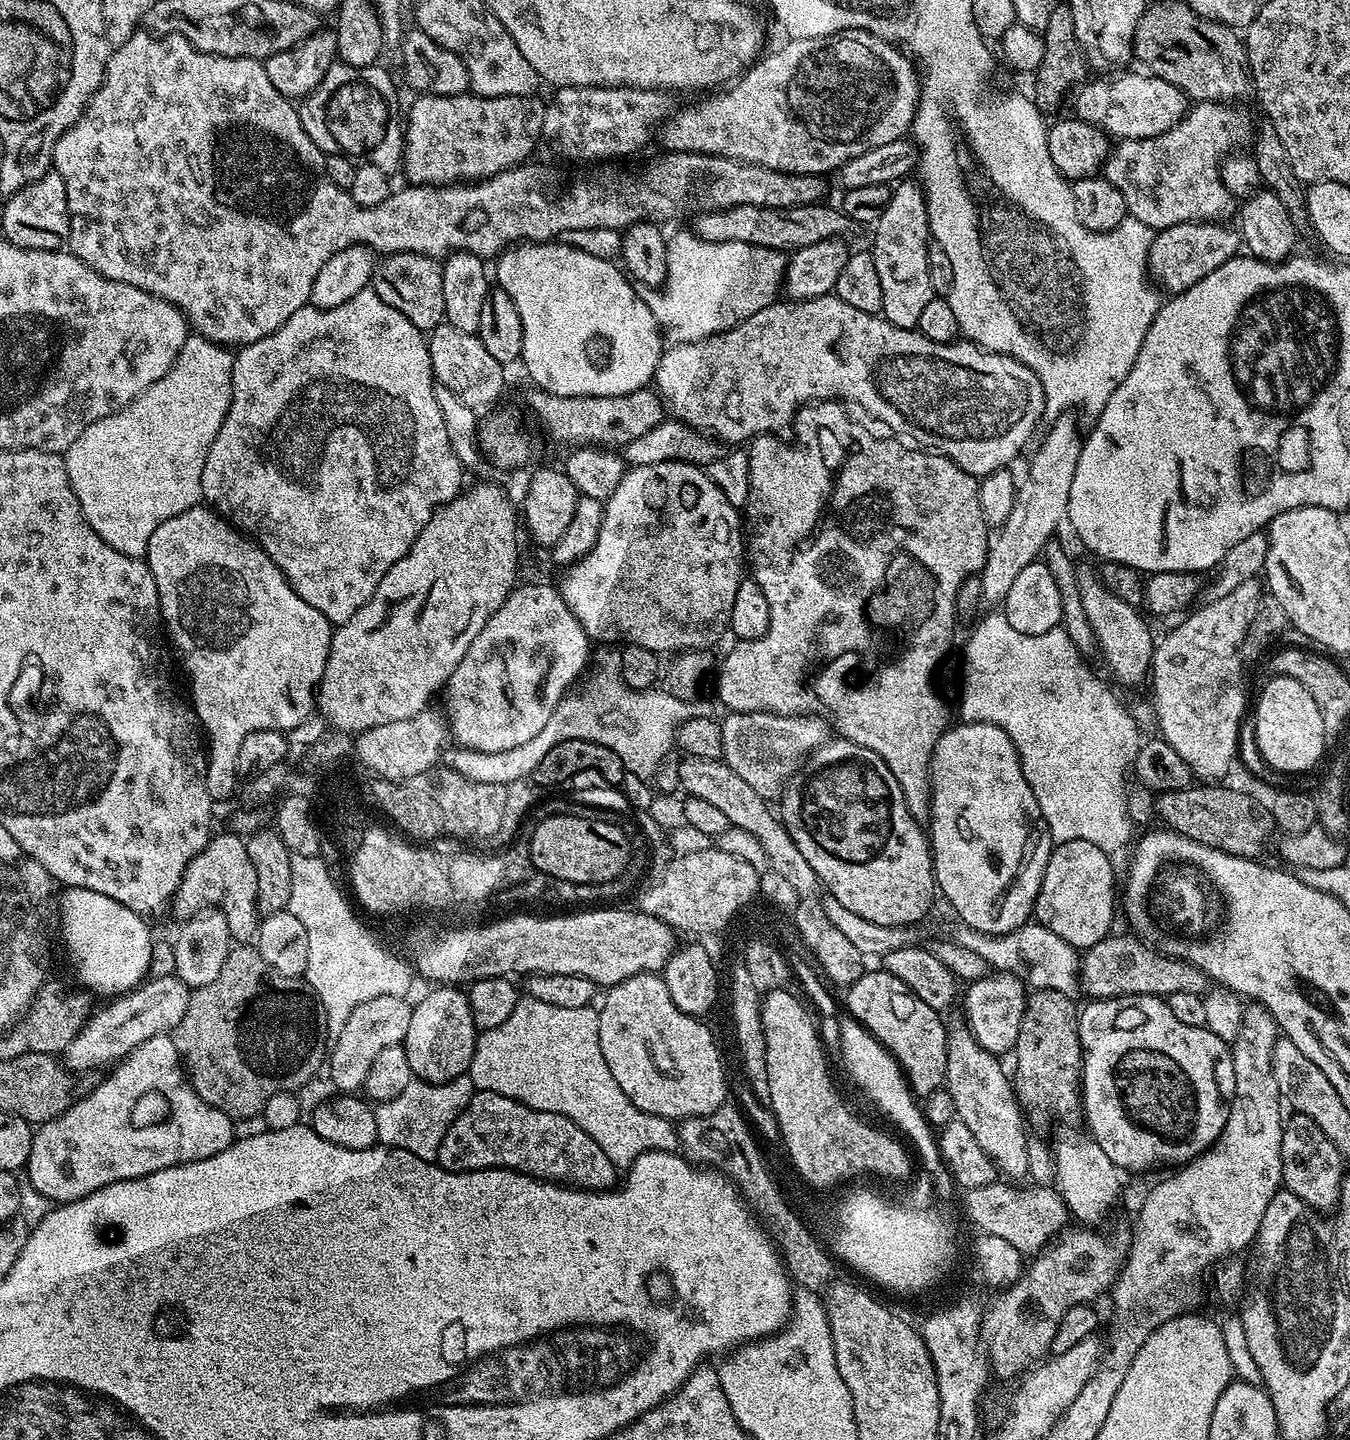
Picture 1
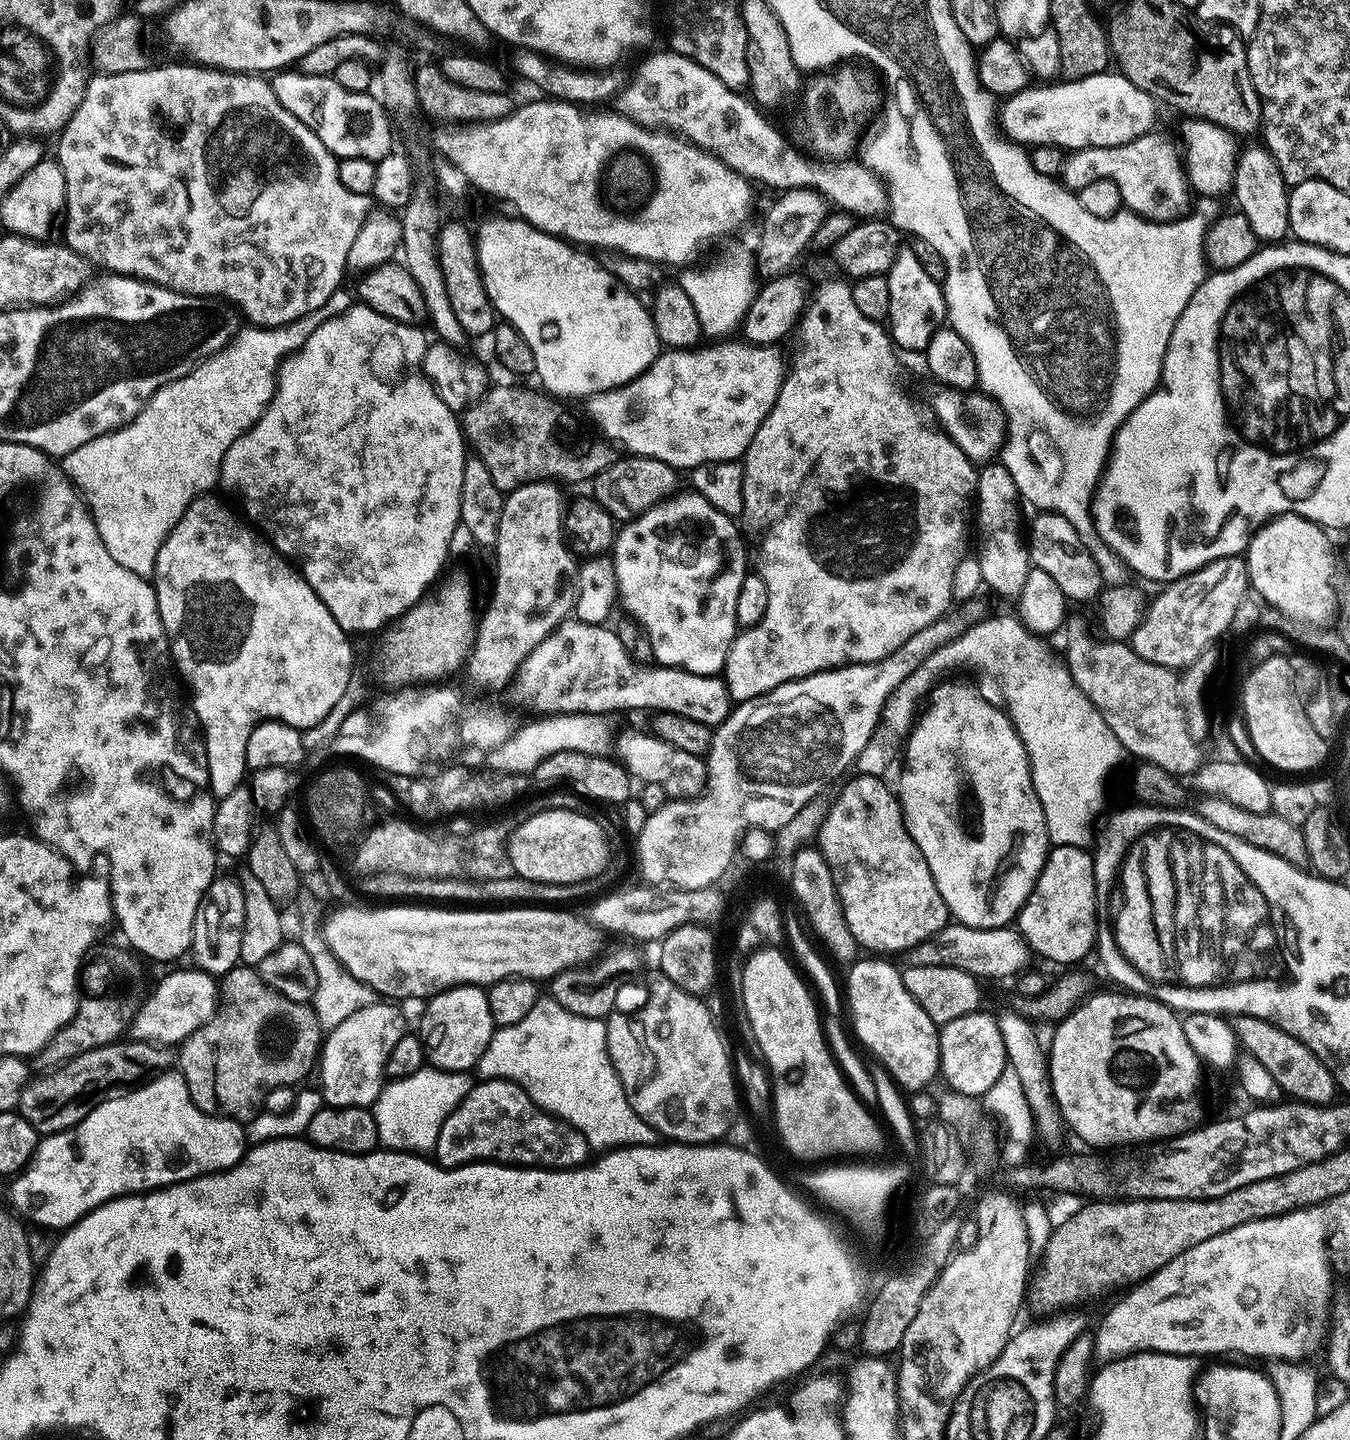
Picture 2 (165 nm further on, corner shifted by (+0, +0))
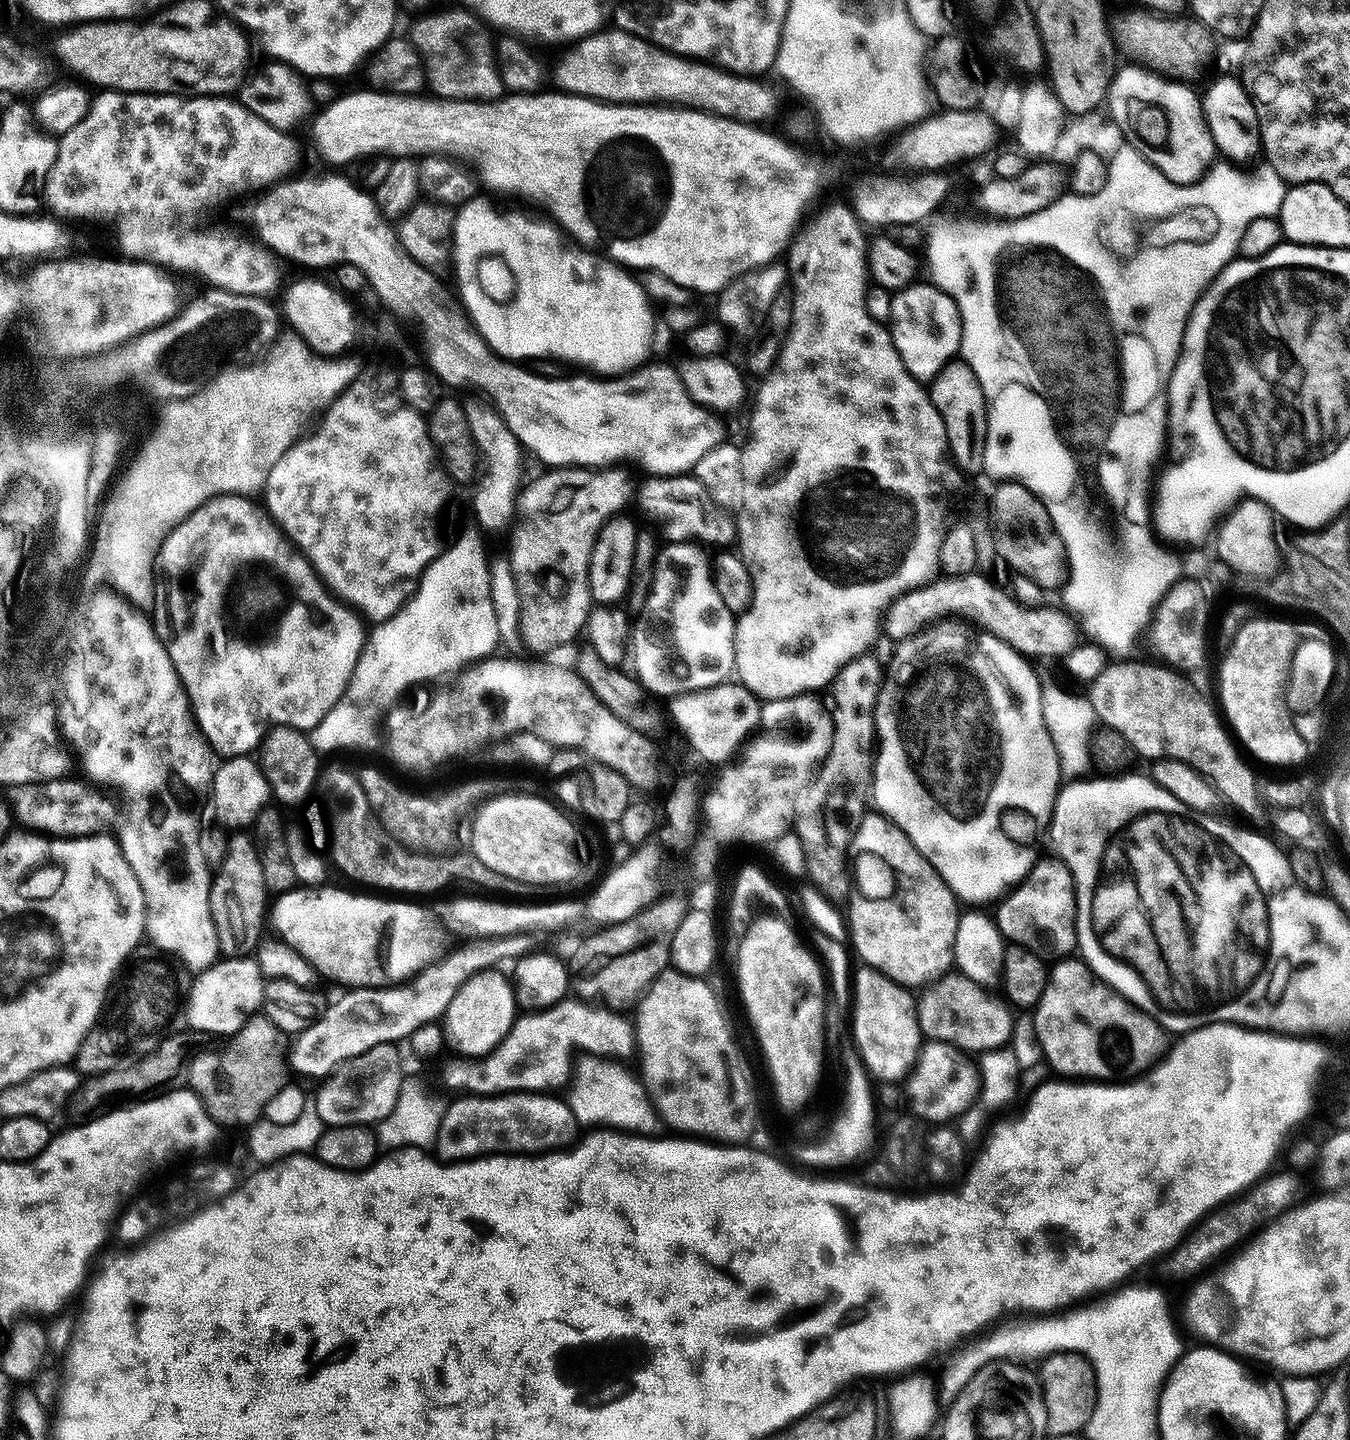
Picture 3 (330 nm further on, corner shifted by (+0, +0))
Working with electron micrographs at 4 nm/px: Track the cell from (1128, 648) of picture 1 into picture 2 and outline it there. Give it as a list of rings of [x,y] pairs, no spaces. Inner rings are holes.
[[[1041,511],[1036,514],[1032,520],[1032,529],[1029,532],[1027,529],[1026,532],[1026,547],[1031,567],[1046,570],[1046,574],[1050,574],[1050,578],[1054,578],[1054,582],[1058,582],[1058,590],[1062,590],[1065,600],[1069,602],[1075,602],[1075,600],[1095,601],[1099,597],[1102,591],[1102,577],[1096,566],[1096,559],[1092,557],[1092,551],[1084,544],[1078,530],[1074,530],[1074,526],[1070,526],[1067,518],[1059,516],[1056,512]]]

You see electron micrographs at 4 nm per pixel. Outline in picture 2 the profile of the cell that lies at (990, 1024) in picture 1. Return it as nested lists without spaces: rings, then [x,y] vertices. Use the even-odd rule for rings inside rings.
[[[977,1010],[962,1018],[956,1018],[954,1022],[943,1025],[939,1029],[940,1033],[940,1071],[939,1075],[944,1076],[943,1083],[948,1088],[961,1092],[963,1095],[983,1098],[987,1091],[998,1081],[998,1076],[1002,1074],[1005,1065],[1008,1064],[1006,1046],[1002,1046],[1002,1034],[996,1025],[996,1016],[987,1016],[984,1010]]]

